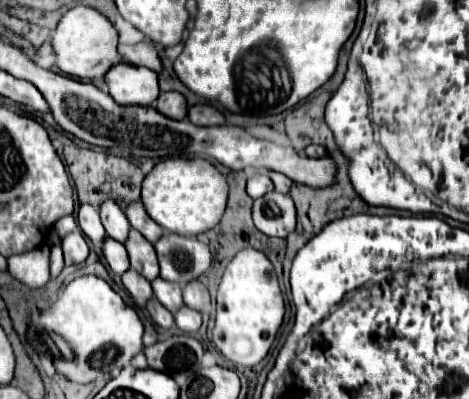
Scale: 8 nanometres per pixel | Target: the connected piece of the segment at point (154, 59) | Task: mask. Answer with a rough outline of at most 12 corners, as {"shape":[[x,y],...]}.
{"shape":[[149,40],[119,44],[119,54],[133,66],[161,70],[161,58]]}

